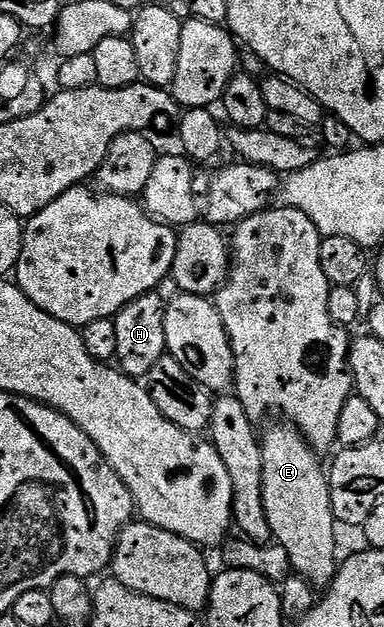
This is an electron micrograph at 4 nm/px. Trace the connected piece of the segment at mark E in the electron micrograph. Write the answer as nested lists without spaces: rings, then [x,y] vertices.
[[[292,425],[273,427],[264,432],[261,439],[263,453],[263,509],[267,509],[267,525],[271,525],[273,539],[289,554],[289,566],[314,588],[325,589],[337,575],[337,530],[339,524],[333,517],[329,477],[326,468],[321,468],[318,452],[309,446],[304,435]]]

